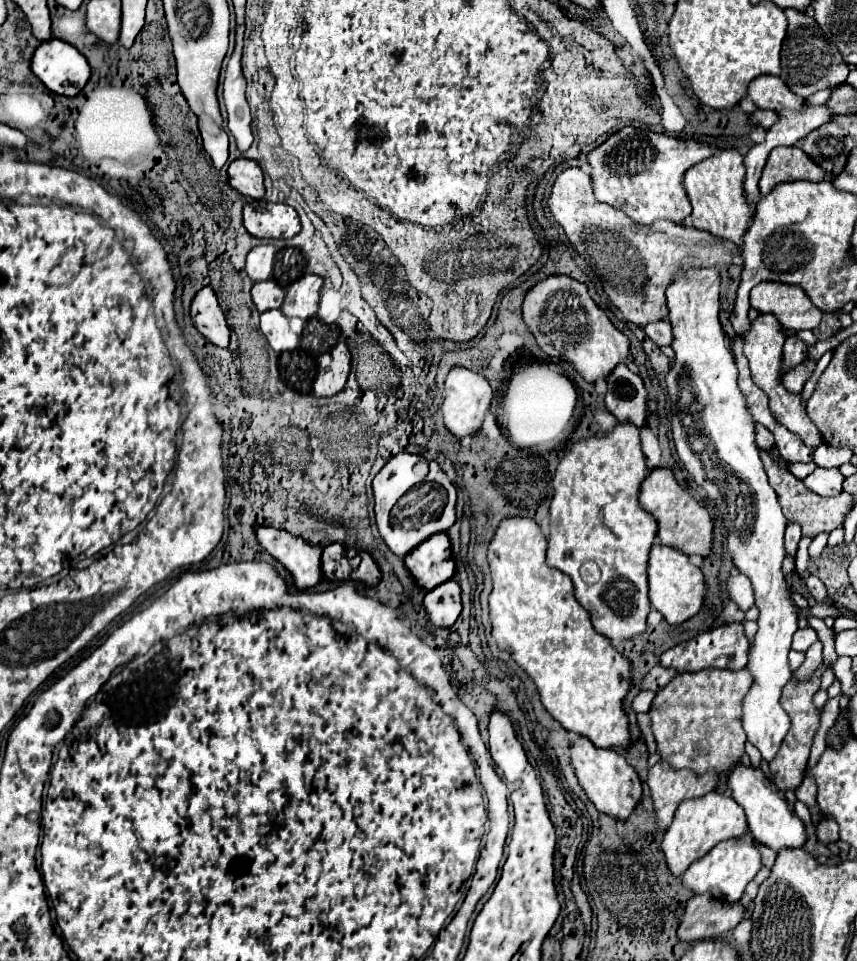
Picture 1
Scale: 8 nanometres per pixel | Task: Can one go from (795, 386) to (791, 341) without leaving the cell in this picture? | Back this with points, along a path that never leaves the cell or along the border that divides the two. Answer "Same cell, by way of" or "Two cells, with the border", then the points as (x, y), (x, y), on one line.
Two cells, with the border (781, 377), (784, 377), (788, 372), (790, 372), (790, 370), (793, 370), (796, 366), (798, 366), (798, 364), (806, 362)

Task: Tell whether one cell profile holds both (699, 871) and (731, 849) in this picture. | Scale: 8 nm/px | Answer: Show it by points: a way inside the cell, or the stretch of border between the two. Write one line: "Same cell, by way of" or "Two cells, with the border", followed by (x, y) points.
Same cell, by way of (705, 880), (723, 864)

